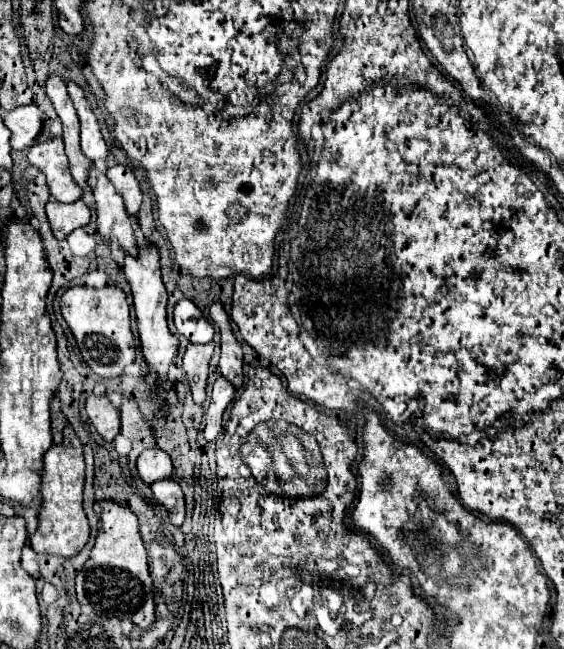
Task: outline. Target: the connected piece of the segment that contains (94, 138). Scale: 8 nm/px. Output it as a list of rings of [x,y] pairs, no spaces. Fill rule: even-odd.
[[[73,81],[67,83],[67,91],[69,91],[69,97],[77,109],[79,121],[81,121],[81,149],[83,149],[83,153],[91,161],[105,159],[107,157],[107,145],[105,145],[105,139],[99,131],[97,117],[85,99],[85,91]]]

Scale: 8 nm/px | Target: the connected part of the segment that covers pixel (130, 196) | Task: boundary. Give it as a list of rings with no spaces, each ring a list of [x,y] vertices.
[[[117,163],[115,167],[107,169],[107,177],[113,183],[113,187],[117,189],[117,193],[123,197],[127,213],[135,217],[141,207],[141,187],[133,175],[133,169],[125,163]]]

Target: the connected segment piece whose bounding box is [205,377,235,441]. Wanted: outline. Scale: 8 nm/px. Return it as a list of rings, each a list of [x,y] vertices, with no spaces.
[[[219,377],[213,383],[211,403],[207,407],[207,425],[205,425],[205,439],[207,441],[213,441],[219,435],[221,423],[223,423],[223,413],[233,399],[235,399],[235,387],[231,383],[227,383],[225,377]]]

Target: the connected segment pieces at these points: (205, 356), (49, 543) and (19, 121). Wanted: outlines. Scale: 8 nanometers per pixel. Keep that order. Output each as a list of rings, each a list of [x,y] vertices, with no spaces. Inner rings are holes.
[[[213,343],[207,345],[187,345],[183,355],[183,369],[187,373],[187,381],[191,387],[191,395],[195,403],[205,401],[205,387],[209,377],[209,361],[213,355]]]
[[[65,427],[63,443],[51,447],[43,457],[41,471],[41,511],[37,515],[37,531],[31,535],[29,545],[37,553],[59,555],[59,557],[75,557],[89,541],[89,523],[83,511],[83,479],[85,479],[85,463],[83,463],[83,445],[73,431],[73,427]]]
[[[37,105],[19,107],[5,115],[5,125],[11,131],[11,147],[25,149],[31,147],[35,137],[41,133],[45,113]]]

